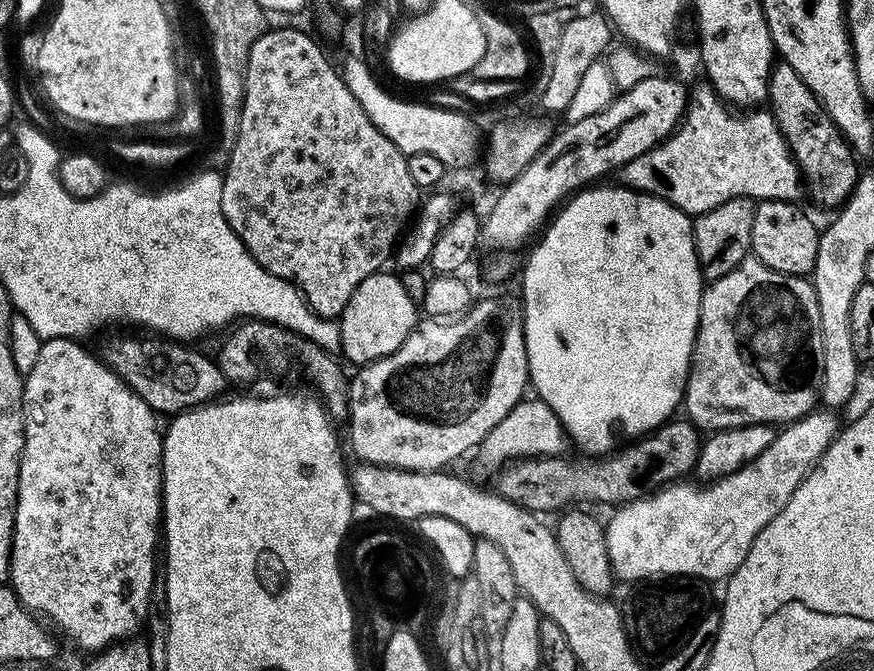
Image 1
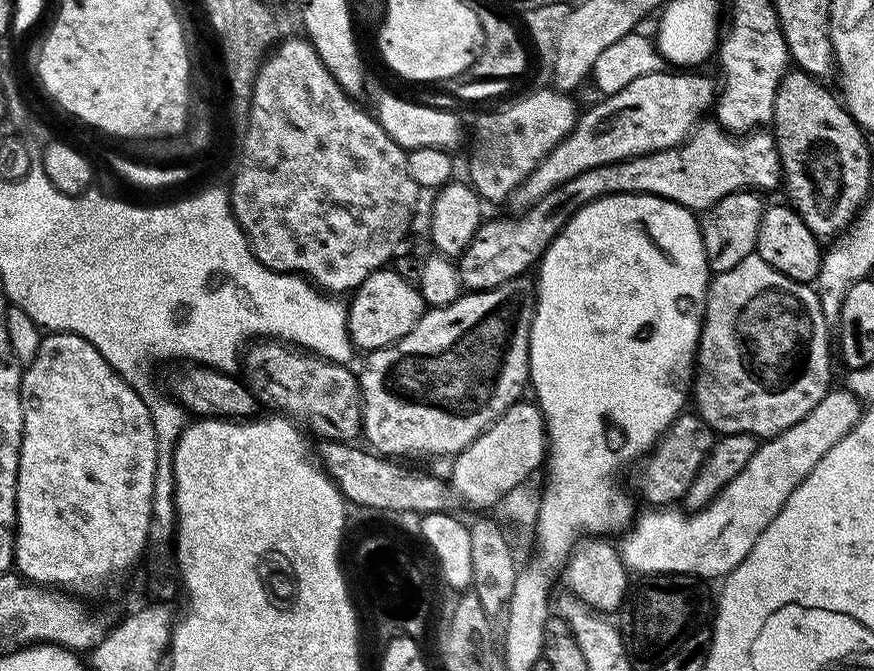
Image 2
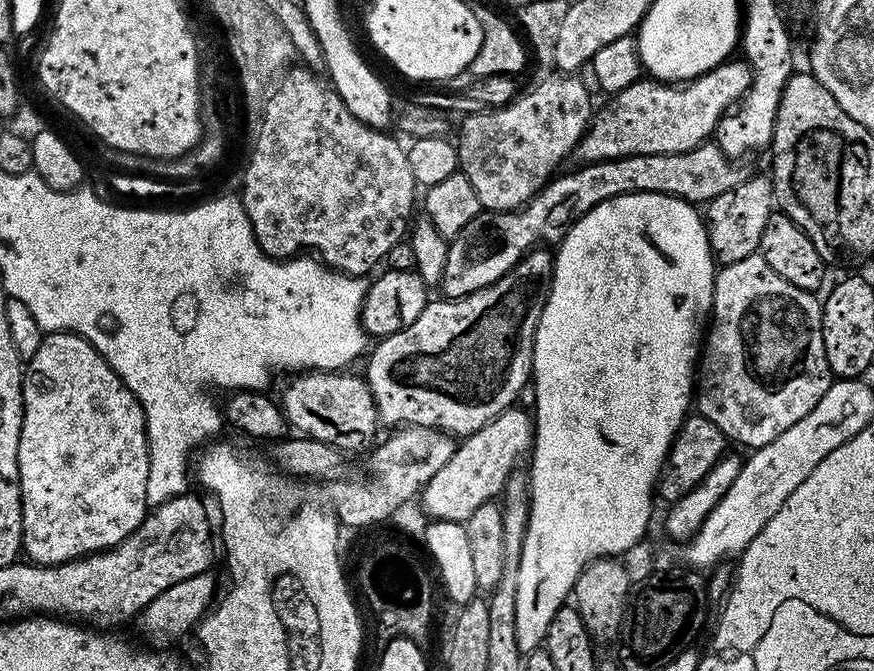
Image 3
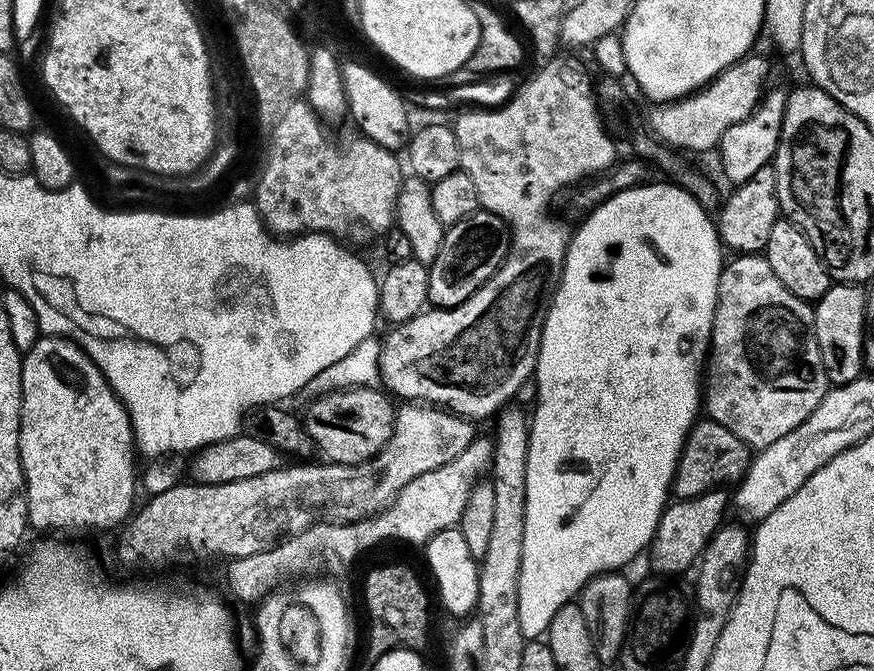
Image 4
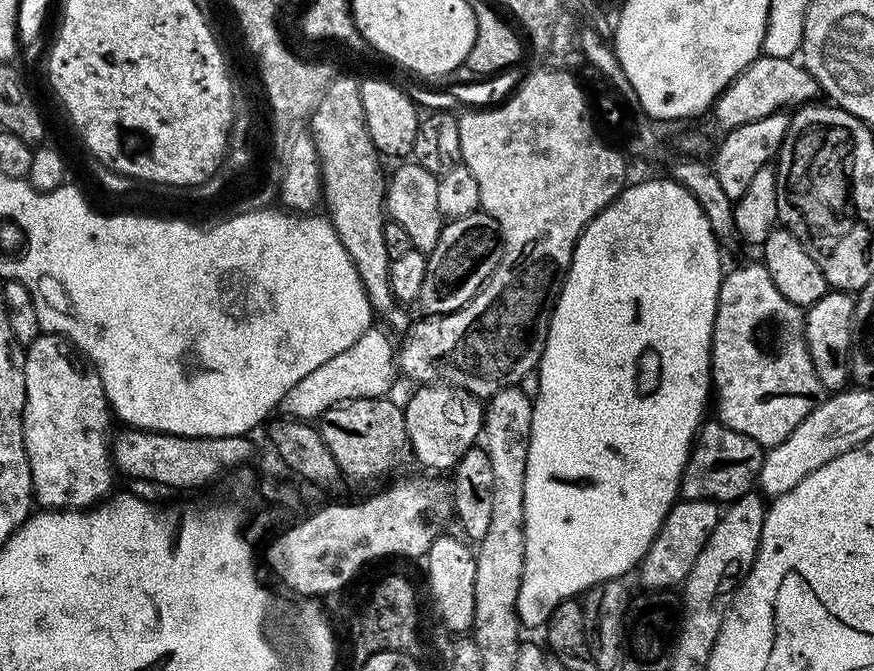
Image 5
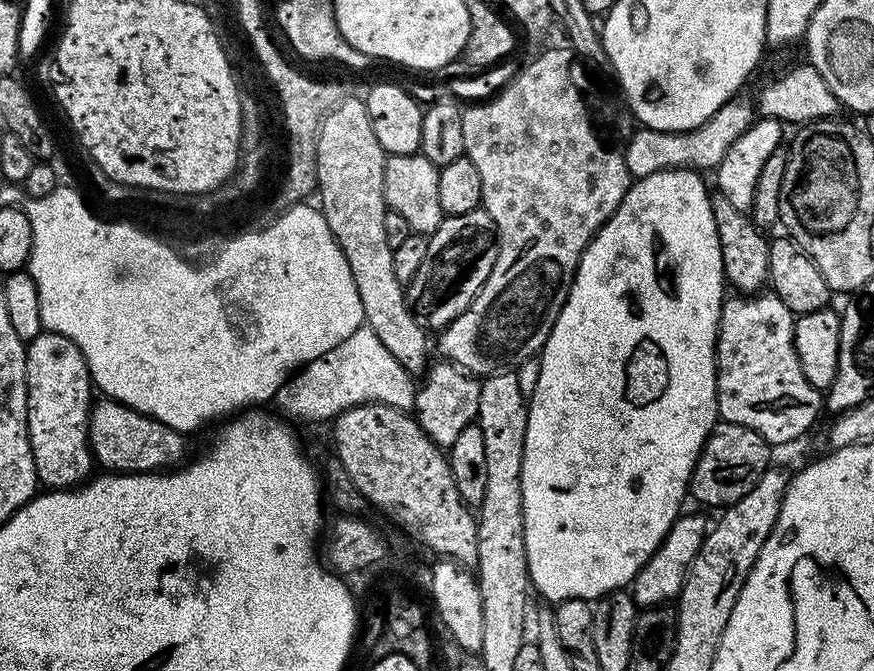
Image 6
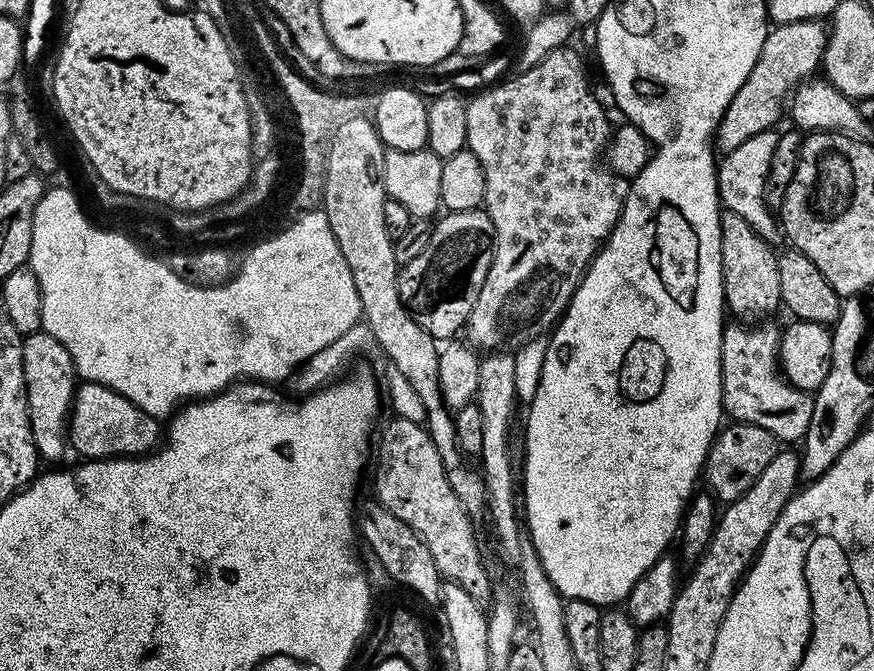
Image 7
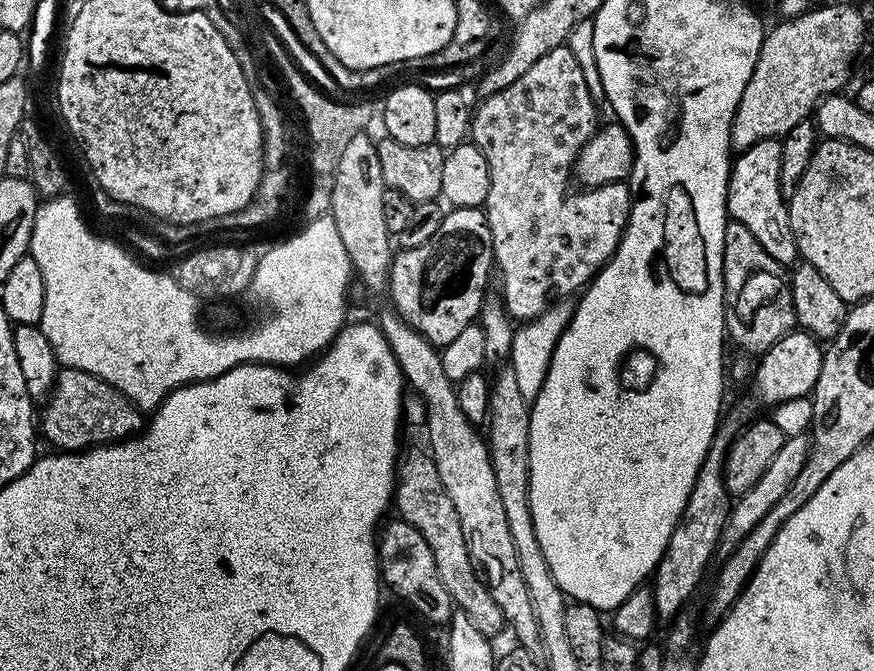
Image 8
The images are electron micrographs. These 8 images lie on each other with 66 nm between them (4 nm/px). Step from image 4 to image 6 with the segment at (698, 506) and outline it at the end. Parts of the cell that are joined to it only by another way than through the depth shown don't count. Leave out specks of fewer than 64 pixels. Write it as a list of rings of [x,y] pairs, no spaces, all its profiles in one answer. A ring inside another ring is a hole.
[[[681,514],[670,526],[666,538],[654,550],[654,554],[638,570],[638,574],[632,579],[630,595],[637,609],[655,608],[667,605],[675,601],[680,595],[682,586],[686,582],[686,574],[702,546],[704,537],[708,535],[710,520],[704,516],[687,516]]]

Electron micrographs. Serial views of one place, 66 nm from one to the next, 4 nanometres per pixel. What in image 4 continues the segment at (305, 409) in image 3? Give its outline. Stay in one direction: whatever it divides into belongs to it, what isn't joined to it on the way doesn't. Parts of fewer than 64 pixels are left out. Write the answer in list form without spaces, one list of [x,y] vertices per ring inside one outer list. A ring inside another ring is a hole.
[[[346,387],[315,397],[302,412],[302,419],[313,445],[319,451],[321,448],[331,463],[360,464],[378,455],[392,437],[392,423],[398,412],[391,402],[389,393],[379,387]]]

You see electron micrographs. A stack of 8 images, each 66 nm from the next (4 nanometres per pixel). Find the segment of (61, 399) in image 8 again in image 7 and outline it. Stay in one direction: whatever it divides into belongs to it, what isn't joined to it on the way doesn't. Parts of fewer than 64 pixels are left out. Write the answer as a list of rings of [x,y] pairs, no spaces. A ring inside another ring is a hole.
[[[85,380],[72,398],[66,440],[84,460],[110,460],[118,456],[146,456],[161,443],[162,424],[146,410],[134,406],[130,398],[93,380]]]

